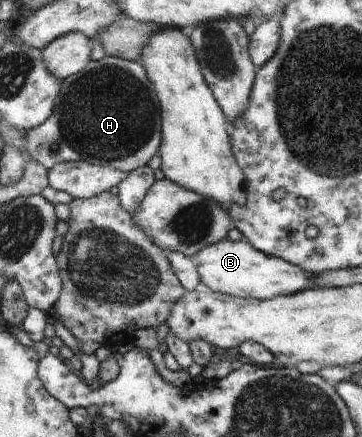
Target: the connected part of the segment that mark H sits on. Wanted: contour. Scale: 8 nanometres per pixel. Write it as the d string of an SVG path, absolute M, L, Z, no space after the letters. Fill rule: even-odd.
M105 55L98 61L89 61L81 72L62 80L51 116L28 132L23 153L27 160L35 159L42 164L47 172L55 164L82 160L130 173L147 165L158 152L162 137L161 111L158 96L143 65L137 61Z

